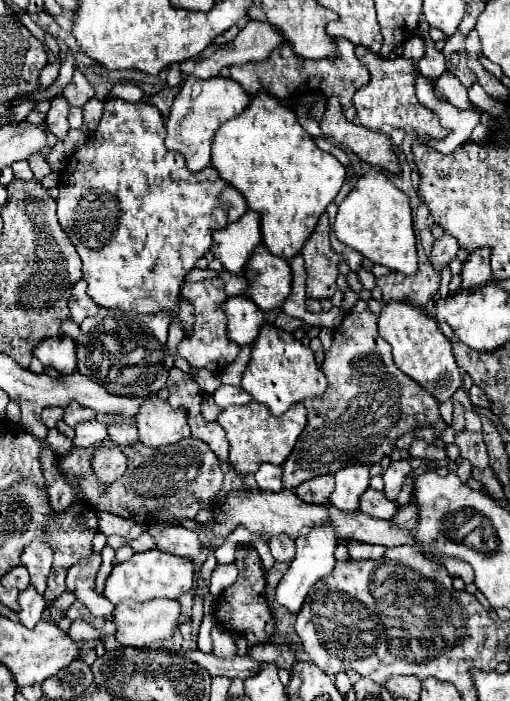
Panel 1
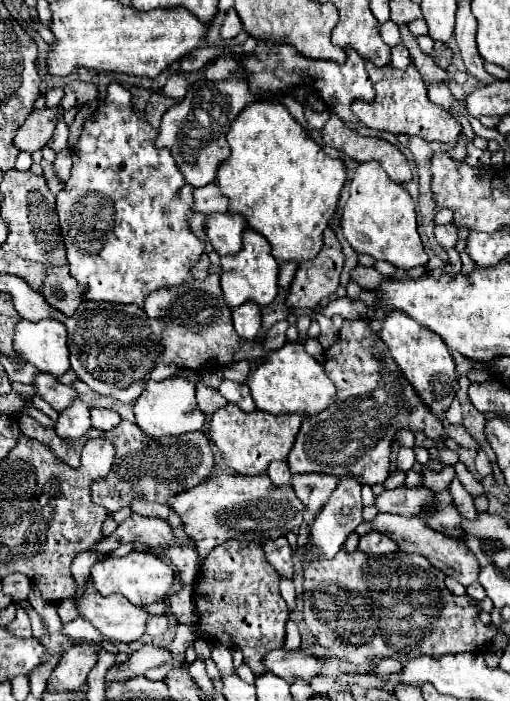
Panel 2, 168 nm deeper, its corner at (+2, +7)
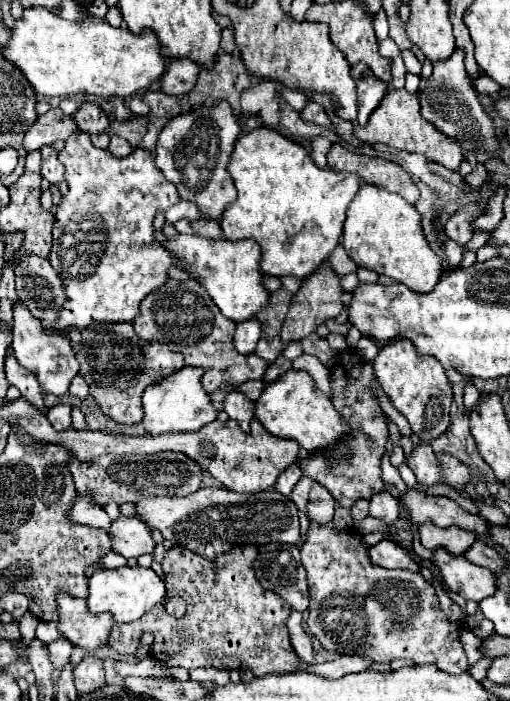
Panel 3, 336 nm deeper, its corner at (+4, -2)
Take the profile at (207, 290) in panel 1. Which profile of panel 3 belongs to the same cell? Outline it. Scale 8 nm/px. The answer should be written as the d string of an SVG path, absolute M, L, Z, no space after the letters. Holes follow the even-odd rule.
M170 279L164 287L152 291L140 303L140 315L132 321L132 325L142 341L166 343L172 351L184 355L186 365L200 367L204 371L202 387L208 393L216 391L222 383L242 385L250 379L262 379L262 375L270 367L270 363L266 359L260 359L256 353L240 355L236 351L232 343L234 323L220 313L216 303L212 303L208 293L204 291L204 287L200 287L200 283L196 283L196 279Z

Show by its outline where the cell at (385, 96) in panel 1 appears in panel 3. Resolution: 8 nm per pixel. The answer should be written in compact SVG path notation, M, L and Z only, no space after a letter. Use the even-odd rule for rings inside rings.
M404 87L402 89L388 89L388 95L380 101L380 107L370 115L368 123L364 127L356 125L354 135L362 143L386 143L394 149L404 149L410 153L422 153L428 159L444 165L446 169L456 171L462 161L462 147L458 141L448 139L446 135L440 135L436 127L432 127L422 115L420 115L420 103L416 93L408 93Z

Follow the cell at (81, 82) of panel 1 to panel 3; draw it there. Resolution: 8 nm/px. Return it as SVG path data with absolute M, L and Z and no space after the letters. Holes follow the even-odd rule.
M84 101L78 113L74 115L74 119L76 119L76 125L86 133L102 133L108 129L106 113L98 103L92 103L92 101Z

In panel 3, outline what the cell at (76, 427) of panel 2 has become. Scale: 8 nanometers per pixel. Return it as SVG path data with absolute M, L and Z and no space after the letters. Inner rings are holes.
M70 405L50 407L50 411L46 413L46 417L52 423L52 427L58 429L58 431L66 431L66 429L72 427L72 407Z

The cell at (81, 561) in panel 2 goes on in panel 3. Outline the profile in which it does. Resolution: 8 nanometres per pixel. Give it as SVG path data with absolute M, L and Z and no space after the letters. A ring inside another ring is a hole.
M110 551L110 553L106 553L98 563L100 563L104 569L118 569L118 567L122 567L122 565L126 563L126 559L124 559L124 557L120 557L118 553Z

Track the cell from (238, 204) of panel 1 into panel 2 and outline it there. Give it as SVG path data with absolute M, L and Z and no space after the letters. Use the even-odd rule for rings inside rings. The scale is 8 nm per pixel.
M210 184L210 186L204 186L202 190L194 190L192 210L202 212L202 214L226 212L226 202L224 202L224 196L222 196L218 184Z

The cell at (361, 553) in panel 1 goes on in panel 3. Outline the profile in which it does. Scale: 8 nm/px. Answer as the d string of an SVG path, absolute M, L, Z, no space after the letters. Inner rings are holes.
M384 539L384 541L368 547L368 555L370 555L374 565L380 565L380 567L386 567L386 569L410 569L410 571L420 569L410 559L410 555L390 539Z

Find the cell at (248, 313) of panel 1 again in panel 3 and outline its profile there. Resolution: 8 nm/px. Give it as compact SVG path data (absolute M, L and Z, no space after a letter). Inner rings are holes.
M248 319L248 321L236 323L236 331L234 331L236 351L240 351L242 355L254 353L258 339L260 339L260 321L258 319Z

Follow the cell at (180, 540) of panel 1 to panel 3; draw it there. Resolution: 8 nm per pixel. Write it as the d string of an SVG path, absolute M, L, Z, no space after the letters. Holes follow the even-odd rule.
M120 515L120 519L110 525L108 533L112 537L112 551L126 559L152 553L156 545L148 527L138 517Z

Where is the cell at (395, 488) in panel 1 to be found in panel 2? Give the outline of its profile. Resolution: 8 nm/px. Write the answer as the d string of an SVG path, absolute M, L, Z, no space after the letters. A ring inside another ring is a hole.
M400 448L398 450L398 458L396 458L396 466L404 472L408 472L414 466L414 450L412 448Z

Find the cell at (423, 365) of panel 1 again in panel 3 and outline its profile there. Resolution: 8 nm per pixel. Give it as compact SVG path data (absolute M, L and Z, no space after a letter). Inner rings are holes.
M394 339L380 349L372 365L380 387L390 397L392 405L408 419L414 435L418 435L422 443L430 443L430 439L438 437L448 429L452 389L446 377L446 369L436 357L420 355L412 343L404 339Z

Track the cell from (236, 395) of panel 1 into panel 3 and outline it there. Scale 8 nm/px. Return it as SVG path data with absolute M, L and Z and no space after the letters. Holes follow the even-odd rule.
M230 391L224 399L224 411L230 419L238 421L244 431L250 431L250 421L254 419L254 401L250 401L240 391Z

